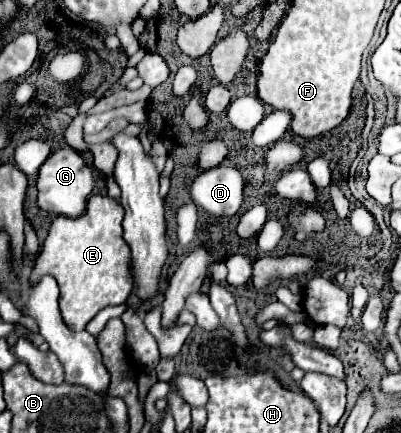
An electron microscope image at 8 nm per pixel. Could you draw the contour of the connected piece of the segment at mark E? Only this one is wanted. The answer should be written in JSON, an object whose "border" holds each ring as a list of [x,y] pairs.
{"border":[[[92,195],[88,199],[86,211],[72,219],[72,217],[64,217],[58,215],[48,231],[48,237],[44,241],[44,247],[40,251],[40,255],[36,257],[34,269],[30,273],[30,285],[36,285],[44,275],[52,275],[60,287],[60,313],[64,323],[72,329],[72,331],[82,331],[86,327],[86,323],[104,307],[108,305],[122,305],[128,295],[132,293],[132,277],[130,277],[130,247],[126,245],[124,237],[122,237],[122,205],[110,197],[102,197],[102,195]]]}

